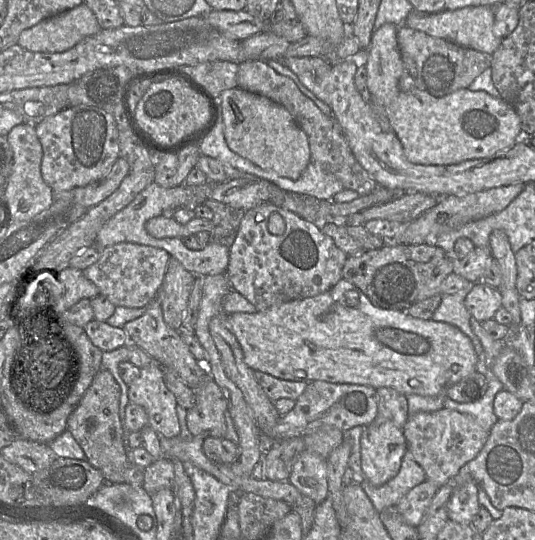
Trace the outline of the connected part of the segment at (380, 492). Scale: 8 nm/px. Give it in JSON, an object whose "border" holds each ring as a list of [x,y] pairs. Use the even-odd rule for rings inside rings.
{"border":[[[407,445],[407,452],[402,458],[400,470],[394,478],[381,486],[374,486],[366,480],[362,481],[360,485],[376,511],[380,513],[385,508],[395,506],[410,490],[425,480],[425,472],[414,460]]]}

